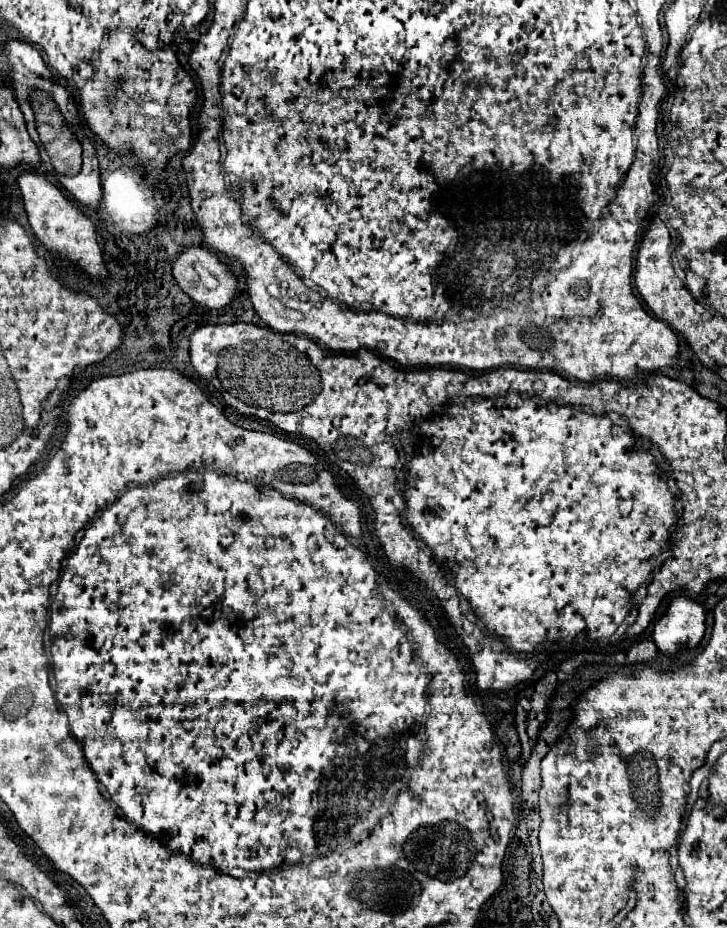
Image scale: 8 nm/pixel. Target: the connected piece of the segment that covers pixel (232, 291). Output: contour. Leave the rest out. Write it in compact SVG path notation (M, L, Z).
M190 247L188 251L184 251L174 263L172 263L172 269L174 269L174 279L176 283L180 285L180 289L192 297L196 303L208 307L208 309L222 309L226 307L234 295L236 295L236 289L238 289L238 281L236 281L236 275L228 269L228 265L224 265L218 255L210 253L208 249L204 247Z

